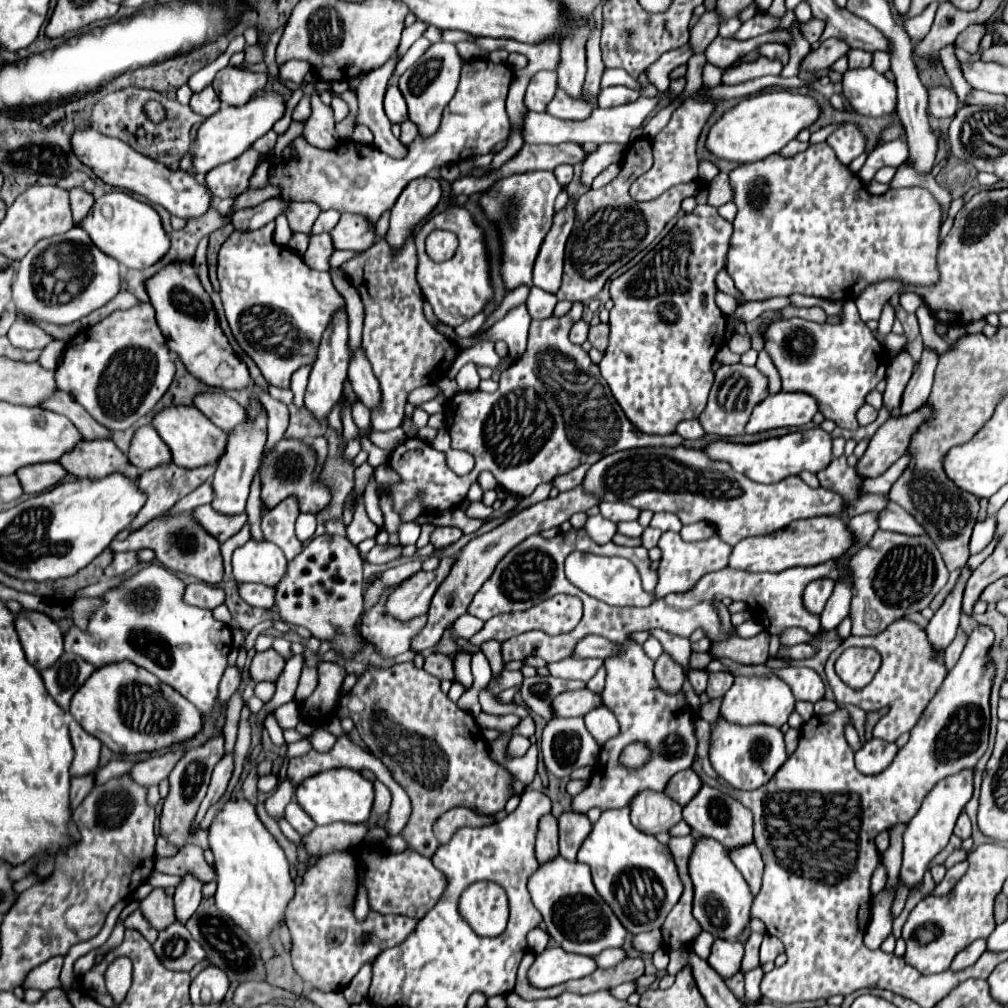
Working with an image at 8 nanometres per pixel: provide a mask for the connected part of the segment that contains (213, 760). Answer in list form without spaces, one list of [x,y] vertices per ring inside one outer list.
[[[215,735],[215,737],[207,739],[203,745],[187,751],[185,757],[175,765],[175,769],[169,775],[171,789],[169,789],[169,795],[167,795],[165,803],[163,803],[161,835],[167,837],[169,841],[173,841],[179,847],[183,847],[185,841],[187,841],[187,837],[189,837],[189,825],[191,825],[191,821],[193,821],[193,817],[195,817],[195,813],[199,809],[199,803],[203,801],[203,797],[207,793],[211,771],[217,765],[217,761],[225,755],[223,743],[225,743],[223,735]]]

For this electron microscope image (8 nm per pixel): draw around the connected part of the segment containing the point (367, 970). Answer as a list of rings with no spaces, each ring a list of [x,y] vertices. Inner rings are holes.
[[[373,961],[365,963],[359,969],[359,973],[353,977],[353,981],[343,989],[343,995],[349,1003],[361,1003],[367,997],[369,983],[371,983],[371,965],[373,965]]]

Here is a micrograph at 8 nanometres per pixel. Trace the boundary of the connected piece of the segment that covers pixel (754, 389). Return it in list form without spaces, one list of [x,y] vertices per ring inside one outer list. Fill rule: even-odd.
[[[741,363],[723,365],[715,371],[715,383],[709,395],[709,403],[705,411],[699,415],[699,423],[709,435],[719,435],[719,437],[741,435],[749,421],[753,407],[761,403],[767,395],[769,395],[767,377],[757,367],[747,367]]]

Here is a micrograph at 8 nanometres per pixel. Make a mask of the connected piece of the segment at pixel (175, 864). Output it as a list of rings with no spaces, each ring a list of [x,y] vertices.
[[[185,847],[171,859],[155,859],[155,871],[159,873],[169,873],[169,875],[193,875],[195,879],[199,879],[203,885],[215,879],[215,871],[205,863],[203,859],[203,851],[187,851],[189,855],[185,855]]]

